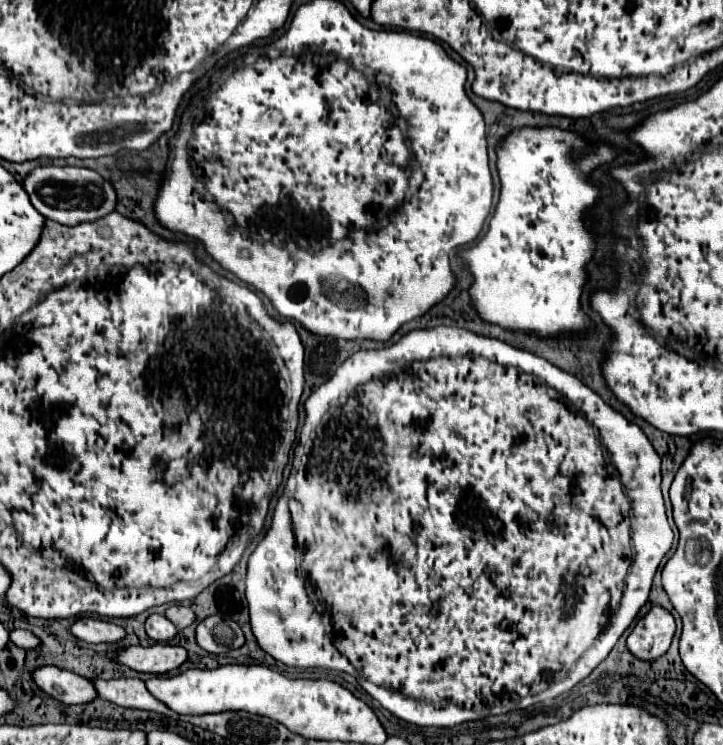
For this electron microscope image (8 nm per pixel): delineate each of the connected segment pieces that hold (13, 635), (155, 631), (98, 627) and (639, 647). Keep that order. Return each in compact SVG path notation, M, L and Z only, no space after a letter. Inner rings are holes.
M13 629L9 633L9 639L17 645L17 647L25 647L25 649L33 649L39 645L39 639L31 633L31 631L25 631L25 629Z
M153 613L147 617L145 631L153 641L169 641L177 635L177 627L165 615L159 615L159 613Z
M79 617L71 625L71 633L87 643L113 643L125 637L125 629L97 617Z
M651 607L645 617L639 619L631 635L627 637L627 649L643 661L655 661L663 657L671 645L675 633L675 619L663 607Z

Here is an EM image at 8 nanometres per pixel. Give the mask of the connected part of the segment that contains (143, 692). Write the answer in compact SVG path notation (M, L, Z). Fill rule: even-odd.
M125 677L109 679L109 681L95 679L93 685L101 699L107 699L119 707L133 707L133 709L145 709L145 711L171 715L171 711L147 691L141 679L125 679Z

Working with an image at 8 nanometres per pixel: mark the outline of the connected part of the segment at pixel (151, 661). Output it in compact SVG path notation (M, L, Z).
M155 643L149 647L131 645L115 655L115 661L119 665L153 675L161 675L171 669L177 669L185 659L187 659L187 651L183 647L169 643Z

